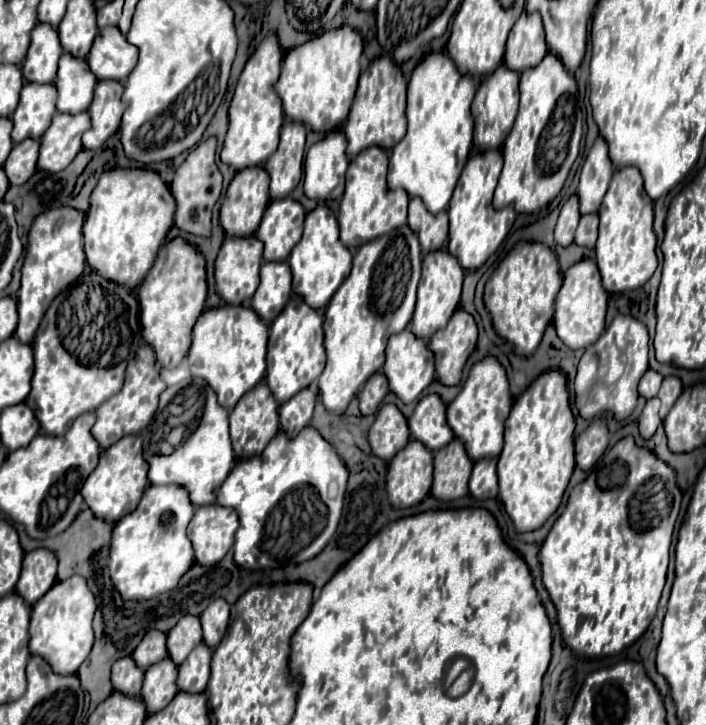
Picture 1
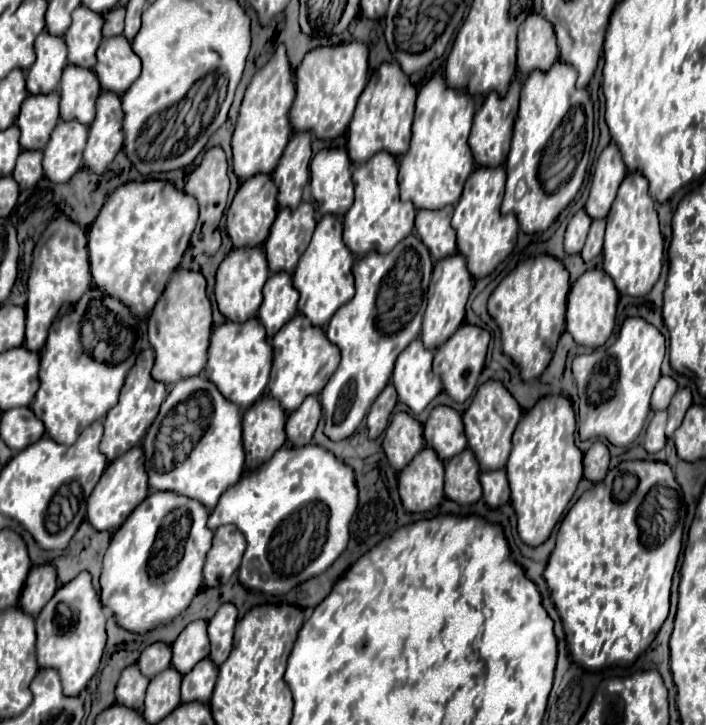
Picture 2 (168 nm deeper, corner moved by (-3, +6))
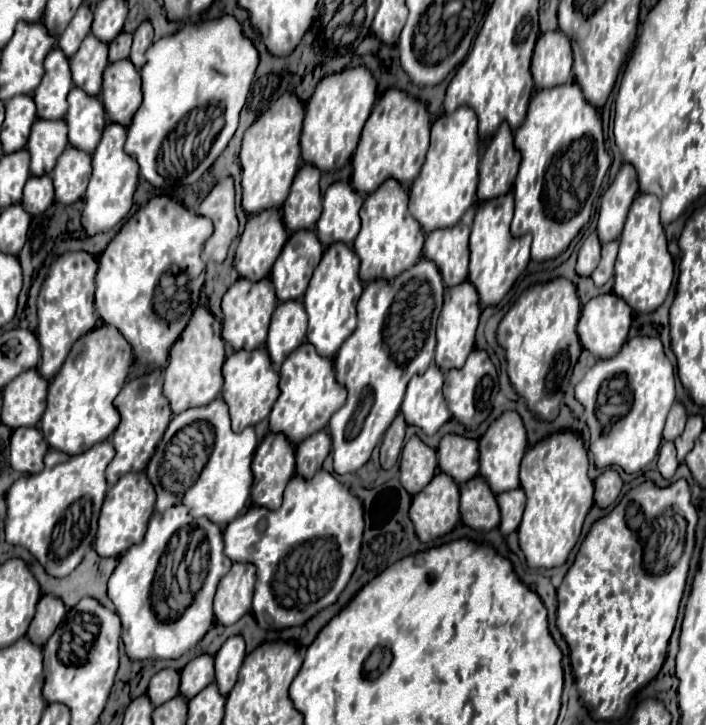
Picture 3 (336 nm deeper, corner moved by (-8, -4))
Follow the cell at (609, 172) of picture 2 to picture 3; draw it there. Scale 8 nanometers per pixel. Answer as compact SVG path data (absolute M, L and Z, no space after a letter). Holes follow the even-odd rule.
M623 164L621 170L617 172L613 184L609 186L609 190L603 194L599 210L597 210L597 214L599 214L597 234L599 234L601 242L619 238L623 224L625 224L627 210L629 210L637 190L639 190L639 184L637 184L637 174L635 174L633 166Z

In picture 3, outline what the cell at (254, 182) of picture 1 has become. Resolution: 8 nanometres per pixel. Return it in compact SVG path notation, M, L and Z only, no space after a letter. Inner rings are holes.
M267 208L267 210L261 210L257 214L249 214L247 216L247 224L245 224L245 230L239 236L237 252L235 252L235 268L237 268L239 276L249 278L253 282L255 280L261 280L261 278L267 278L269 272L271 272L271 266L277 260L277 254L285 246L287 238L289 238L289 234L287 234L287 230L283 226L283 220L281 220L279 210Z

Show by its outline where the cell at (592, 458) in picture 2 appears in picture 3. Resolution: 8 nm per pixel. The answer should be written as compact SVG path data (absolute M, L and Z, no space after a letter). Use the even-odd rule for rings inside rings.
M607 468L601 476L597 476L595 480L595 504L601 508L607 508L615 502L615 498L619 496L623 486L623 480L619 478L617 470Z

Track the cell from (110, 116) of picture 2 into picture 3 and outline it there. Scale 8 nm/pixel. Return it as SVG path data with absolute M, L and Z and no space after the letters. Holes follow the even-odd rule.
M109 122L103 130L103 138L99 146L93 152L93 172L85 192L85 210L83 210L83 226L87 234L105 232L117 224L123 224L123 220L131 210L139 166L135 158L123 150L125 138L127 138L125 126L117 122Z

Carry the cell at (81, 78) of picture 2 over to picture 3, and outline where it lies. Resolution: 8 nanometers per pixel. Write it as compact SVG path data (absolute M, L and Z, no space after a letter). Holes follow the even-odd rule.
M73 86L69 96L65 122L69 126L69 144L85 152L93 152L105 128L105 108L97 96L89 96L83 88Z

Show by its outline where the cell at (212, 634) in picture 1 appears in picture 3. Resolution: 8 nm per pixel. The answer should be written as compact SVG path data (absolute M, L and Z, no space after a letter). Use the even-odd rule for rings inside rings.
M241 634L229 636L227 642L215 654L215 682L223 696L229 694L237 682L237 672L245 658L245 640Z

